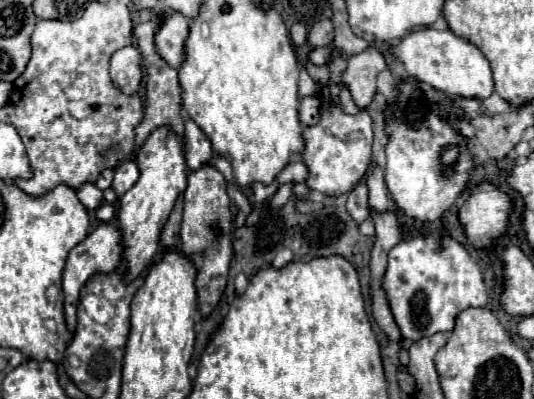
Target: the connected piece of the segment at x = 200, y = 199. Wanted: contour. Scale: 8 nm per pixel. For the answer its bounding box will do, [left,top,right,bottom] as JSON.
[182,163,232,315]

